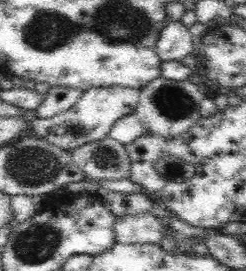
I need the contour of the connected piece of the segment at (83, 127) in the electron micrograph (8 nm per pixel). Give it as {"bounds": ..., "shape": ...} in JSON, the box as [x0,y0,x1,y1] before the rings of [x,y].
{"bounds":[31,87,141,151],"shape":[[[92,87],[85,90],[72,108],[50,118],[31,117],[31,134],[36,139],[71,151],[83,144],[109,136],[111,126],[123,116],[135,112],[141,89],[121,87]]]}

